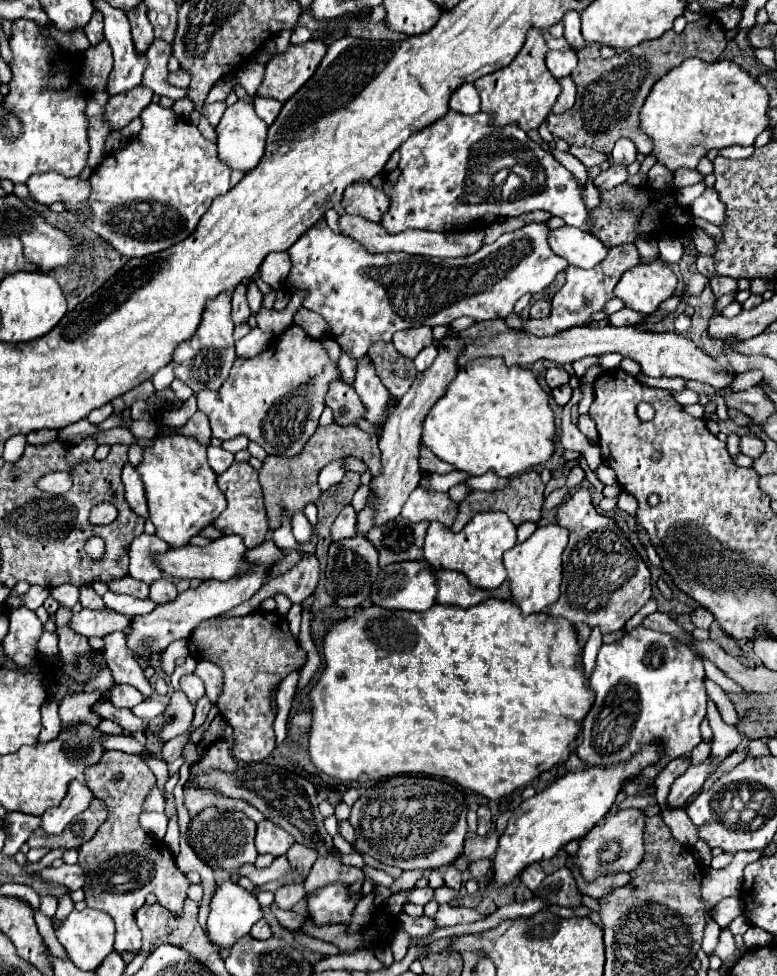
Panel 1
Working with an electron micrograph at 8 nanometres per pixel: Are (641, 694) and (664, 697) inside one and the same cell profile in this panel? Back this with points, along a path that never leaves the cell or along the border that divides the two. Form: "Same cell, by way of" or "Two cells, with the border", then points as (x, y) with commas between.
Same cell, by way of (653, 697)

